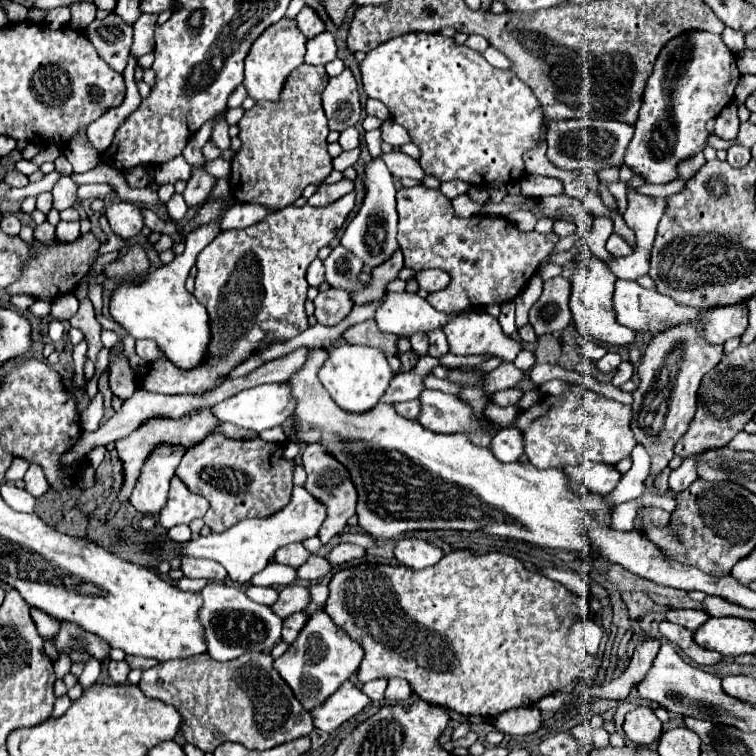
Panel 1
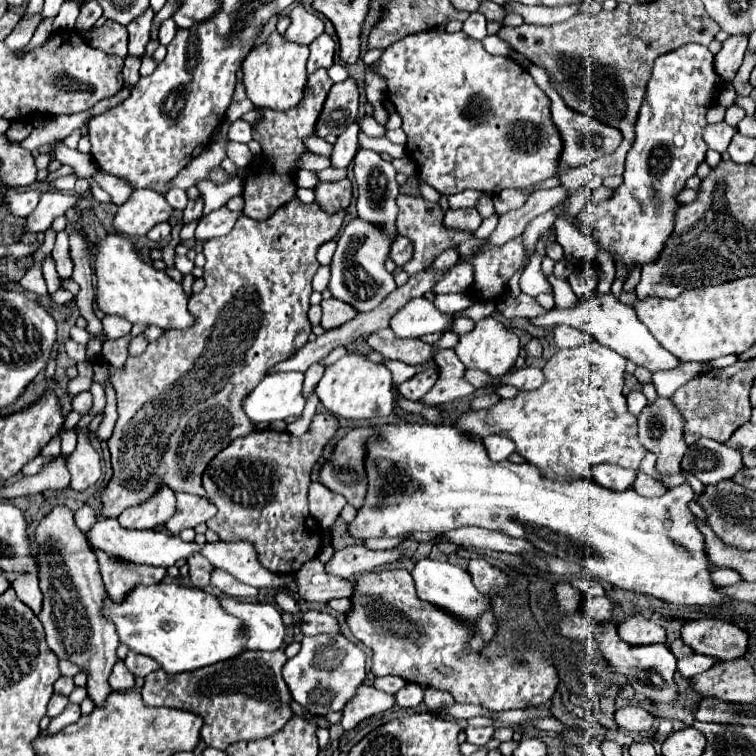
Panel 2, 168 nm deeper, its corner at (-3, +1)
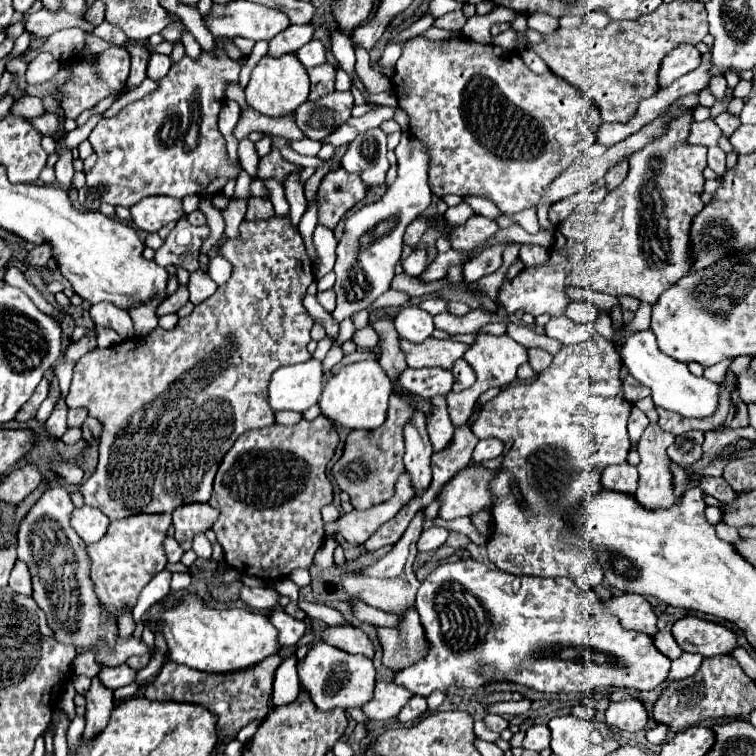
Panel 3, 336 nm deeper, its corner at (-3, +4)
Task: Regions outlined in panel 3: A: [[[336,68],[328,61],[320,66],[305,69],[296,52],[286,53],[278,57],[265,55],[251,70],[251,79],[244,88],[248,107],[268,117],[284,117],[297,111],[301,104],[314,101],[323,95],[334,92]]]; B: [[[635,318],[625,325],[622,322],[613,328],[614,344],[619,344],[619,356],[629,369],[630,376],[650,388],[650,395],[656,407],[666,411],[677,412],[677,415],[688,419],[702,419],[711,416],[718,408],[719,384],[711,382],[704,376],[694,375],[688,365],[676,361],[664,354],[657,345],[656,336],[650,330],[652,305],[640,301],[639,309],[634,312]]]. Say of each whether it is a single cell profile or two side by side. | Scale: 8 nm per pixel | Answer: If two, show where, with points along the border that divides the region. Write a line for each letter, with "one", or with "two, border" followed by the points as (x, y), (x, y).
A: two, border (308, 69), (309, 85), (308, 100)
B: two, border (626, 326), (625, 331), (627, 333), (649, 329)

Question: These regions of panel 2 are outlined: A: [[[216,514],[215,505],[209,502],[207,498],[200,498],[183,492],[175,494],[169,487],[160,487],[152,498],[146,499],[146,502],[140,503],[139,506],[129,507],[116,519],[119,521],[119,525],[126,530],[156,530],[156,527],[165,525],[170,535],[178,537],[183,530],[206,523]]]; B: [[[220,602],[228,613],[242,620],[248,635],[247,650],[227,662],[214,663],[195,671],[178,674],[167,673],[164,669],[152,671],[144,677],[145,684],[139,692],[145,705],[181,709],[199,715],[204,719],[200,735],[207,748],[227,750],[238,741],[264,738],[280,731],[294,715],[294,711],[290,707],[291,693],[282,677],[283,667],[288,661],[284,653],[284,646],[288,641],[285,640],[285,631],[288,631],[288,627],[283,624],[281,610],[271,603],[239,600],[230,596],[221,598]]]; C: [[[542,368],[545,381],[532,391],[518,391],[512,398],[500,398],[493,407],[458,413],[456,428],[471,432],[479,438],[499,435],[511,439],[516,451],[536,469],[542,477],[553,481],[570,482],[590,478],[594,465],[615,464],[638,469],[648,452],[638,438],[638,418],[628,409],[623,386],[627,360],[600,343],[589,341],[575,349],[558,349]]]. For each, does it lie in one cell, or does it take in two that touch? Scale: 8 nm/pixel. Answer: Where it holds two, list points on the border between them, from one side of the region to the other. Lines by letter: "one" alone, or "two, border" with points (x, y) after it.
A: two, border (176, 494), (174, 513), (165, 524)
B: two, border (283, 648), (269, 651), (247, 650)
C: one

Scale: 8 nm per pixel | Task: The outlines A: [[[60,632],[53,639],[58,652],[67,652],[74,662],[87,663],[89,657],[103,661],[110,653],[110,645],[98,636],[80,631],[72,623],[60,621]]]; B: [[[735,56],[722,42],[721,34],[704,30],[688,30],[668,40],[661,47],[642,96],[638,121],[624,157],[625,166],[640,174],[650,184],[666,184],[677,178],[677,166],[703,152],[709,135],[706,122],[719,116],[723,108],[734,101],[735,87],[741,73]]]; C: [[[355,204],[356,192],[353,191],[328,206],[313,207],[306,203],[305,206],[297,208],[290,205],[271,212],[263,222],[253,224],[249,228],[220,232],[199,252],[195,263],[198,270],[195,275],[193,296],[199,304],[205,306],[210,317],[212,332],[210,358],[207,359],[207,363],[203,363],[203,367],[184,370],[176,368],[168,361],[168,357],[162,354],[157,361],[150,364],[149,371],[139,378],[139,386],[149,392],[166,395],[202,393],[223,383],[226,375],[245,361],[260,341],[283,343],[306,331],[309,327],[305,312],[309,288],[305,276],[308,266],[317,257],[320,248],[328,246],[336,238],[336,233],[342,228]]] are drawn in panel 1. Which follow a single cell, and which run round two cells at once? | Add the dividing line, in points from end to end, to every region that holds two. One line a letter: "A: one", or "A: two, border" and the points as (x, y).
A: one
B: one
C: one

